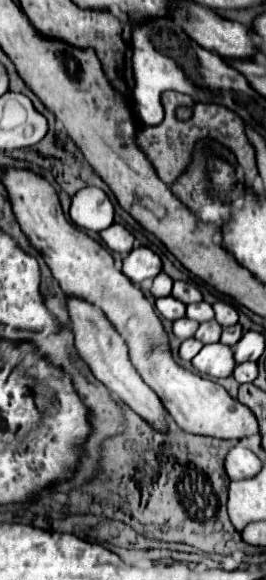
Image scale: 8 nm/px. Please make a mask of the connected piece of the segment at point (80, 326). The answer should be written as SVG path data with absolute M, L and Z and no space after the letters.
M70 299L68 313L72 317L76 351L88 363L92 375L100 383L104 383L114 397L124 401L130 409L138 411L138 415L142 415L144 419L150 419L150 423L166 423L166 419L162 415L164 407L162 407L158 395L142 381L142 377L138 375L138 371L134 369L134 365L128 359L128 347L126 347L124 339L118 335L118 331L114 331L114 327L110 327L110 323L106 323L106 317L102 315L102 311L98 311L98 307L90 307L88 303L82 303L80 299L76 299L76 301Z

